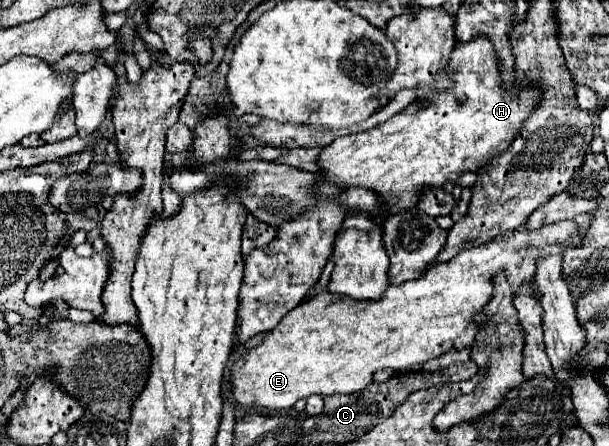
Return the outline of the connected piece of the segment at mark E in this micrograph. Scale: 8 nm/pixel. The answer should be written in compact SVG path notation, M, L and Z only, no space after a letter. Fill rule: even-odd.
M582 213L568 221L558 221L548 227L540 227L536 231L516 229L498 235L492 243L484 247L472 247L460 251L452 261L438 263L432 267L424 277L402 283L400 287L388 287L386 293L372 303L360 303L348 299L344 295L334 295L330 291L320 291L318 295L310 297L296 309L288 311L282 321L266 333L260 345L246 349L232 365L230 365L230 383L232 383L232 397L242 407L258 407L268 415L278 415L280 411L290 409L298 399L308 399L310 395L336 395L336 393L356 393L362 391L368 383L372 383L372 375L378 369L390 367L394 371L422 365L430 359L440 357L450 349L466 349L472 347L478 327L472 323L472 315L482 311L486 301L492 295L492 277L498 271L506 271L512 289L520 287L520 283L532 283L534 263L538 255L546 253L562 253L562 243L580 243L578 227L588 225L590 215ZM536 241L548 241L544 247L536 247Z

